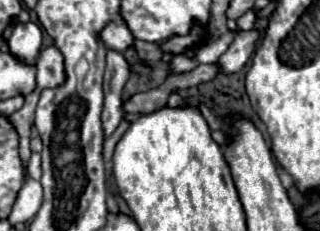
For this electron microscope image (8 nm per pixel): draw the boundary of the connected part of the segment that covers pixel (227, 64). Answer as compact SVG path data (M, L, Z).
M229 21L229 29L235 31L235 41L217 61L221 73L237 73L247 63L247 59L253 55L255 45L259 41L259 31L257 29L241 31L241 29L237 29L235 21Z

